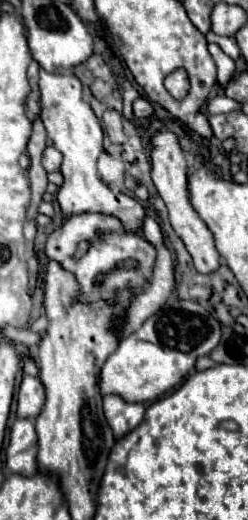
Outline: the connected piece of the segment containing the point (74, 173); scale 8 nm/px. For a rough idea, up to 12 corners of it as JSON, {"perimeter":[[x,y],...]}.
{"perimeter":[[41,68],[41,120],[63,154],[65,216],[113,214],[137,232],[141,202],[97,176],[103,128],[75,74]]}

